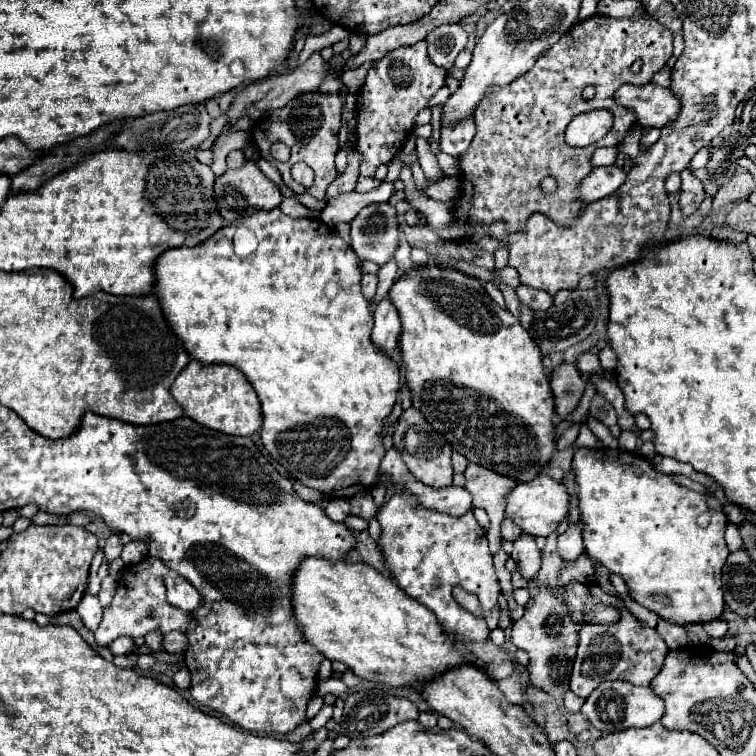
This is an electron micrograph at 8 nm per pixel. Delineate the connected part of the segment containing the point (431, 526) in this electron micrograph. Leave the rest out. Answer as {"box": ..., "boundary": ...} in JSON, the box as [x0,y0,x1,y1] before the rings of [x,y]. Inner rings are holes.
{"box":[377,489,501,643],"boundary":[[[399,489],[377,511],[377,521],[383,529],[379,547],[397,585],[407,595],[429,607],[437,615],[443,631],[457,643],[477,643],[487,639],[487,621],[477,619],[465,609],[461,609],[451,595],[453,587],[459,585],[465,591],[475,593],[483,609],[493,609],[497,605],[497,597],[501,595],[501,585],[495,575],[493,557],[487,547],[487,535],[477,525],[473,513],[469,511],[463,517],[443,515],[439,511],[425,509],[409,489]]]}

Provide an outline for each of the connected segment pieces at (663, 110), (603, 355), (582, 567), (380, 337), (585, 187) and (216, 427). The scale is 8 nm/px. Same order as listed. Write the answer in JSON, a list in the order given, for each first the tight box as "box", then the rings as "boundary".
[{"box":[615,83,679,127],"boundary":[[[653,83],[635,87],[635,85],[621,85],[615,95],[615,103],[629,107],[635,115],[639,125],[643,127],[657,127],[669,125],[675,115],[679,115],[679,99],[671,93],[671,89],[657,87]]]},{"box":[599,345,617,371],"boundary":[[[609,345],[599,353],[599,361],[601,361],[601,365],[603,365],[607,371],[613,371],[613,369],[617,367],[617,355],[615,355],[615,351],[613,351]]]},{"box":[561,553,595,585],"boundary":[[[583,553],[581,559],[573,561],[573,565],[565,567],[561,571],[561,583],[567,585],[567,583],[589,583],[591,577],[593,577],[595,569],[593,569],[593,563],[591,563],[591,557],[587,553]]]},{"box":[373,297,401,355],"boundary":[[[389,297],[383,299],[373,311],[375,317],[375,327],[373,327],[373,343],[383,349],[387,355],[393,355],[397,343],[399,343],[399,333],[401,333],[401,321],[395,305],[389,301]]]},{"box":[579,167,627,201],"boundary":[[[595,167],[579,185],[579,195],[583,197],[583,201],[599,201],[611,193],[615,193],[623,181],[627,179],[625,171],[619,167]]]},{"box":[171,359,263,437],"boundary":[[[193,359],[175,379],[171,393],[175,401],[183,407],[187,417],[213,431],[247,437],[261,429],[263,415],[259,397],[251,387],[251,383],[247,381],[247,377],[237,367],[229,367],[223,363],[205,365]]]}]

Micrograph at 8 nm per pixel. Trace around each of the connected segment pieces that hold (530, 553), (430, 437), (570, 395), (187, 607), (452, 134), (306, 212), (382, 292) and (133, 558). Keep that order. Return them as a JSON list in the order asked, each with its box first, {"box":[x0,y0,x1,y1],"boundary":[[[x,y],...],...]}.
[{"box":[511,533,541,579],"boundary":[[[521,533],[513,543],[511,557],[517,563],[519,573],[525,579],[535,579],[537,577],[537,571],[541,567],[541,551],[535,543],[535,537],[531,537],[527,533]]]},{"box":[393,409,453,489],"boundary":[[[407,409],[401,413],[399,425],[393,433],[393,445],[401,451],[403,461],[407,465],[407,469],[411,471],[411,475],[435,489],[441,487],[449,487],[453,485],[453,465],[451,465],[451,445],[447,445],[447,441],[443,441],[443,437],[439,437],[439,433],[435,433],[435,429],[431,429],[431,425],[427,423],[427,419],[417,411],[417,409]]]},{"box":[551,363,585,419],"boundary":[[[561,363],[551,377],[551,389],[553,389],[553,395],[555,395],[557,417],[563,419],[581,401],[583,391],[585,391],[585,379],[581,377],[581,373],[577,371],[575,365]]]},{"box":[165,571,201,613],"boundary":[[[169,571],[165,577],[165,585],[167,585],[167,601],[171,601],[171,605],[189,613],[199,607],[201,597],[185,577],[179,577],[177,573]]]},{"box":[440,115,475,157],"boundary":[[[471,115],[467,117],[467,121],[459,121],[459,125],[451,129],[440,130],[440,150],[453,157],[461,157],[467,151],[473,135],[475,135],[475,121]]]},{"box":[279,199,311,217],"boundary":[[[285,199],[279,205],[279,209],[285,211],[289,217],[309,217],[311,215],[311,209],[307,209],[305,205],[301,205],[297,199]]]},{"box":[373,259,397,305],"boundary":[[[395,259],[387,261],[387,265],[383,265],[377,275],[379,275],[379,287],[377,287],[377,295],[373,299],[375,305],[389,293],[391,285],[395,283],[395,277],[397,277],[397,261]]]},{"box":[121,541,147,565],"boundary":[[[129,541],[125,547],[123,547],[123,553],[121,553],[121,559],[125,561],[125,565],[135,565],[135,563],[141,563],[145,557],[147,557],[147,543],[141,543],[141,541]]]}]

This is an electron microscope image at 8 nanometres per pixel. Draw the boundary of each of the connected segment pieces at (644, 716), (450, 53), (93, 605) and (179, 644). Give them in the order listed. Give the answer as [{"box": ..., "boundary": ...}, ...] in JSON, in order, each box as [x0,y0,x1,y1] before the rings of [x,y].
[{"box":[581,681,663,733],"boundary":[[[605,681],[601,683],[583,703],[581,711],[591,721],[591,725],[599,731],[615,733],[629,727],[649,727],[663,717],[663,699],[655,695],[649,687],[635,687],[627,681]]]},{"box":[425,23,467,71],"boundary":[[[445,23],[445,25],[435,27],[425,41],[429,47],[427,49],[429,59],[437,67],[449,71],[453,67],[453,61],[459,55],[459,51],[465,49],[467,33],[459,23]]]},{"box":[77,593,103,631],"boundary":[[[85,593],[83,599],[81,599],[81,603],[77,605],[77,613],[81,615],[85,627],[91,629],[91,631],[95,631],[102,620],[103,607],[95,595]]]},{"box":[163,633,187,655],"boundary":[[[165,633],[163,635],[163,651],[181,655],[185,649],[187,649],[185,633]]]}]

